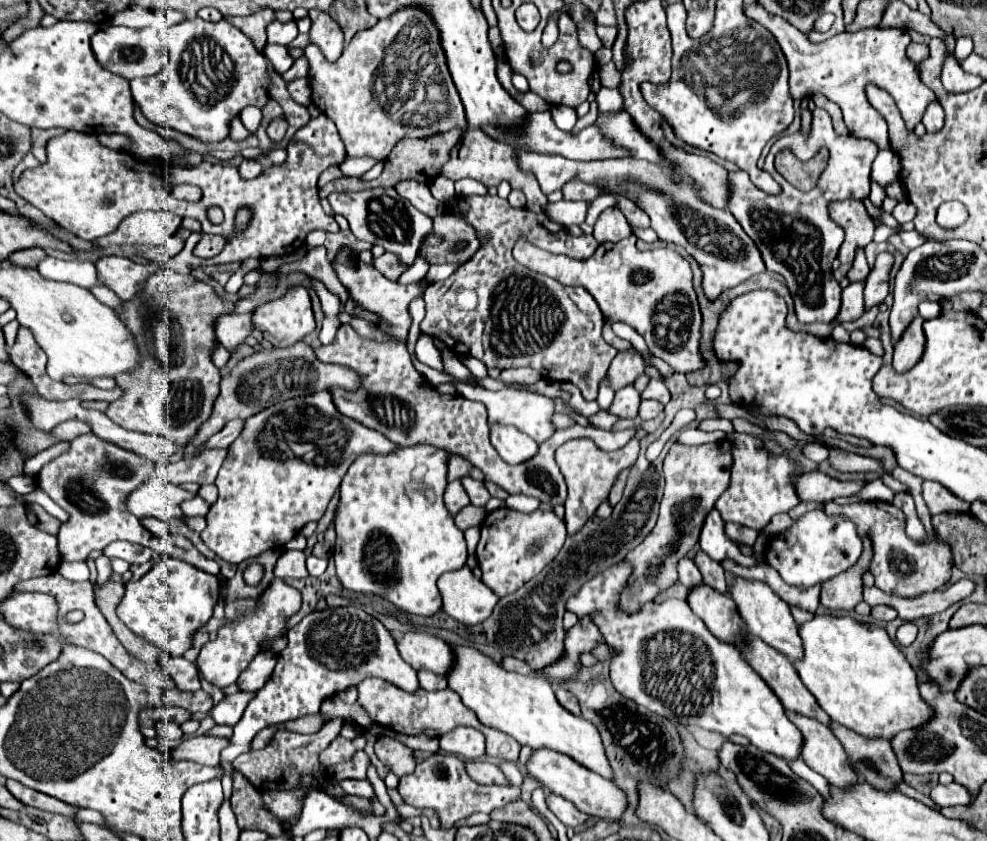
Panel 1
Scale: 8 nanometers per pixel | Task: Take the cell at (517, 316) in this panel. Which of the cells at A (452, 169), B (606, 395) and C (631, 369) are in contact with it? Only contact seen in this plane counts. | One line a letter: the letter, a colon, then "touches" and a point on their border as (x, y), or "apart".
A: touches (534, 211)
B: touches (598, 387)
C: touches (610, 363)

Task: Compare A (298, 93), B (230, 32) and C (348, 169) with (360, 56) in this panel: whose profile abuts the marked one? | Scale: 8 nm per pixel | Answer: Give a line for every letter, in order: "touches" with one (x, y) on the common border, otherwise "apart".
A: touches (310, 90)
B: apart
C: touches (362, 157)

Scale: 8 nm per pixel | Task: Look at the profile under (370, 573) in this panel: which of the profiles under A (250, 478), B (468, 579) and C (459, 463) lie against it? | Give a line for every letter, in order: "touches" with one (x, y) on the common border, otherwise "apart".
A: touches (356, 458)
B: touches (438, 587)
C: touches (446, 468)

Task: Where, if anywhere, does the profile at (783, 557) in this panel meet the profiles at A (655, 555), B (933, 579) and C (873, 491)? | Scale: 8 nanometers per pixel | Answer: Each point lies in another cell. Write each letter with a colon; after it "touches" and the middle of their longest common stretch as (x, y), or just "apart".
A: apart
B: touches (845, 517)
C: apart

